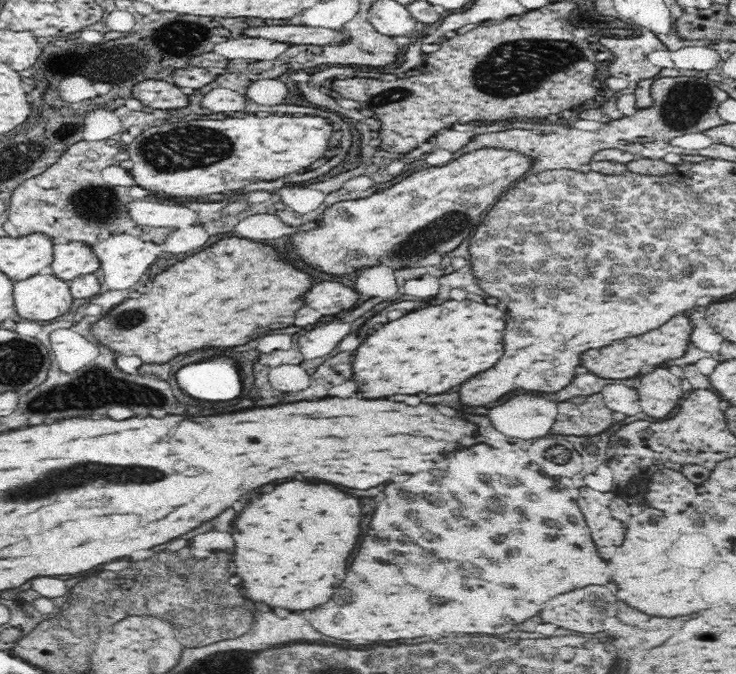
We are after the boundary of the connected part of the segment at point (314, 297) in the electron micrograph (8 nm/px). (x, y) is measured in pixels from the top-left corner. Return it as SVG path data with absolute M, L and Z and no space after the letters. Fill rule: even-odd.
M338 282L316 284L306 294L306 306L318 310L321 316L335 315L342 310L352 310L357 302L357 292Z

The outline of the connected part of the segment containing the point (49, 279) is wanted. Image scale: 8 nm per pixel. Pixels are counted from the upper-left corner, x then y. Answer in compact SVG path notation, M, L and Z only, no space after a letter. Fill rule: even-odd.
M38 273L18 282L13 281L13 299L19 316L26 320L46 323L70 316L77 304L70 292L69 283L54 274Z

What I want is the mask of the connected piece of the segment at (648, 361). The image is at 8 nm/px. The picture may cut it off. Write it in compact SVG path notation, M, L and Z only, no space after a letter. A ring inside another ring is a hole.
M678 314L672 320L668 320L664 326L660 326L658 330L650 330L648 334L636 336L636 338L612 342L610 346L604 346L600 350L584 352L582 354L582 366L600 378L620 380L620 378L636 377L636 372L640 372L644 366L658 366L666 360L674 360L674 358L684 356L684 352L688 350L688 344L690 344L692 328L694 328L692 320L686 318L684 314Z

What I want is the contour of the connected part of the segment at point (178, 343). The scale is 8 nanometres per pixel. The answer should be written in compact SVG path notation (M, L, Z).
M224 238L220 242L216 242L214 246L194 254L194 256L188 256L184 258L182 262L170 266L168 270L160 272L154 279L154 288L150 294L142 294L140 298L129 298L123 301L116 307L109 310L107 313L103 314L100 320L97 320L91 326L91 334L93 338L98 340L99 344L117 352L118 354L123 354L124 356L139 356L143 364L164 364L168 362L170 358L176 358L178 354L186 354L190 350L198 350L198 348L230 348L230 346L240 346L240 344L248 344L250 340L254 338L260 338L264 334L268 334L270 330L278 330L278 328L286 328L286 326L294 325L294 314L296 310L300 310L304 306L302 302L302 296L306 294L306 290L312 286L312 278L310 274L306 274L304 270L300 268L294 268L286 258L282 258L282 254L278 254L272 246L264 246L264 244L258 244L258 242L250 242L246 238Z

